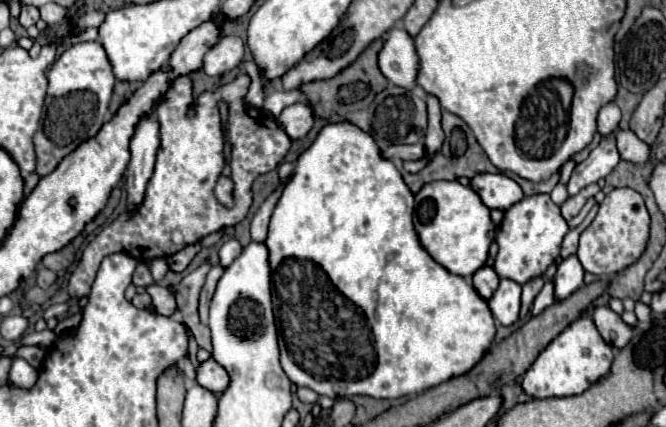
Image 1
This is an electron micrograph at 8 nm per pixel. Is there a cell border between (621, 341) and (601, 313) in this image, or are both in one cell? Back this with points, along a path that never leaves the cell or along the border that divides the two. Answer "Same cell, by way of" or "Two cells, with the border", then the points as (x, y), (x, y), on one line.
Same cell, by way of (622, 335)

